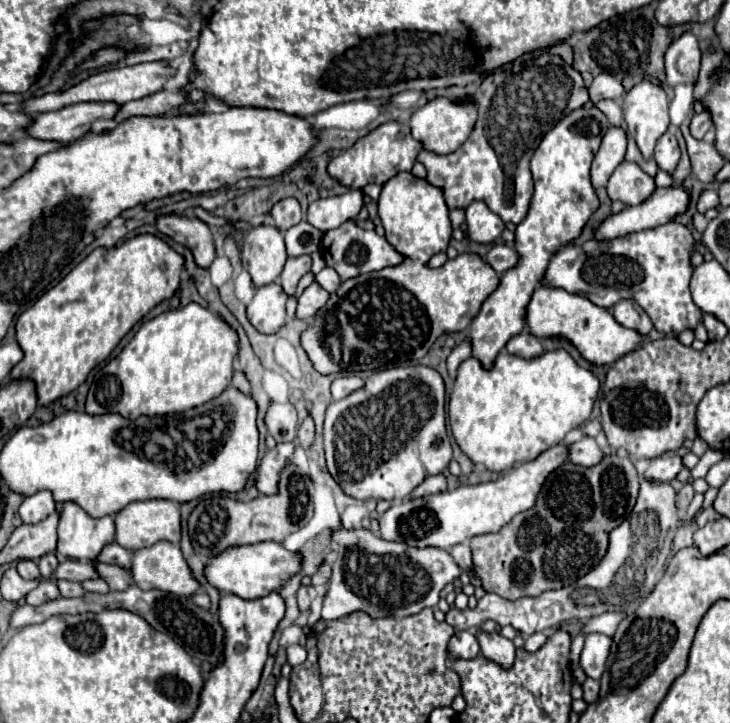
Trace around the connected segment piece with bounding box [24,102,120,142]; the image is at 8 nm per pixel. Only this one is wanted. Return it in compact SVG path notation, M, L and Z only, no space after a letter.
M100 102L64 106L56 112L44 112L34 116L32 124L24 132L38 140L72 142L84 136L94 120L112 120L118 108L120 108L118 104L100 104Z

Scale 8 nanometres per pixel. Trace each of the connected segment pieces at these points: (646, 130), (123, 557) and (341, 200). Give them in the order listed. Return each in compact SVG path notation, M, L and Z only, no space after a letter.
M650 80L638 82L630 92L626 92L622 114L628 124L628 134L632 134L642 156L648 160L654 154L656 140L670 124L668 96L664 88Z
M108 544L100 556L96 558L98 562L106 562L106 564L116 564L116 566L122 566L122 568L128 568L130 570L130 550L122 548L120 544Z
M350 190L342 196L330 196L330 198L320 198L308 206L306 220L320 232L328 232L332 228L338 228L346 220L358 216L360 208L364 206L362 202L362 192L360 190Z

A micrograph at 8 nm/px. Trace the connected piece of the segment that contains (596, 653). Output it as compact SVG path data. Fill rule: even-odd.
M594 632L594 634L586 636L586 642L584 642L584 648L582 648L582 654L580 654L580 666L584 668L586 676L600 680L600 676L606 668L610 644L612 644L612 638L606 636L606 634Z

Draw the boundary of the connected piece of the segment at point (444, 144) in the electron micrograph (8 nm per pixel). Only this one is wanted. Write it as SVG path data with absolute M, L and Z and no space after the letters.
M434 98L412 114L410 128L412 128L412 136L420 140L426 150L432 150L436 154L450 154L460 144L464 144L464 140L470 136L476 116L478 116L478 108L474 102L460 104L454 102L452 98Z

